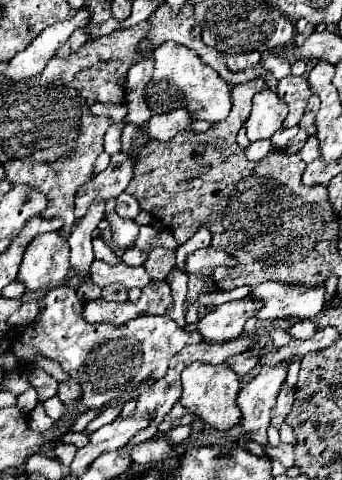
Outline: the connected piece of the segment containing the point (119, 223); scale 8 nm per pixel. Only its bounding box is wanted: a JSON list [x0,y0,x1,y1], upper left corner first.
[108,214,138,248]

